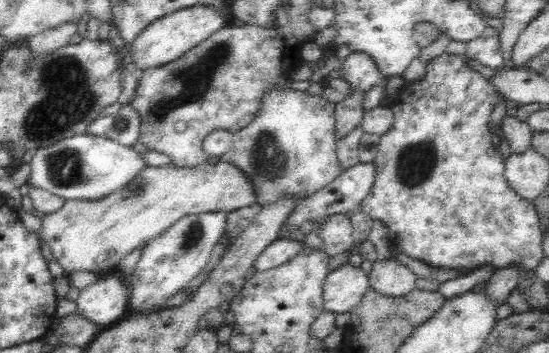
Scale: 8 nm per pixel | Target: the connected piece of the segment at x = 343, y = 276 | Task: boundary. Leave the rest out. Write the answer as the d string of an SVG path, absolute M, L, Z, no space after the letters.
M350 263L330 270L323 285L324 309L335 314L354 309L369 288L369 281L361 268Z

